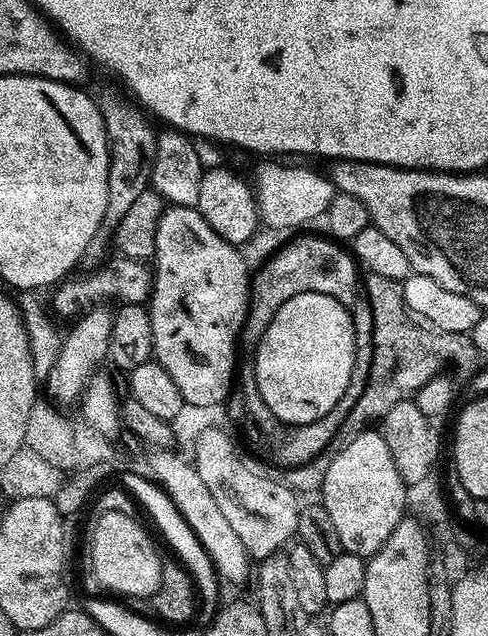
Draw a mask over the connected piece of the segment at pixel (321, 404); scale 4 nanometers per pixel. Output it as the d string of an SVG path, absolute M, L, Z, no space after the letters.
M318 292L288 299L264 330L254 355L260 398L285 424L310 424L328 414L343 397L352 375L354 318L349 307Z

